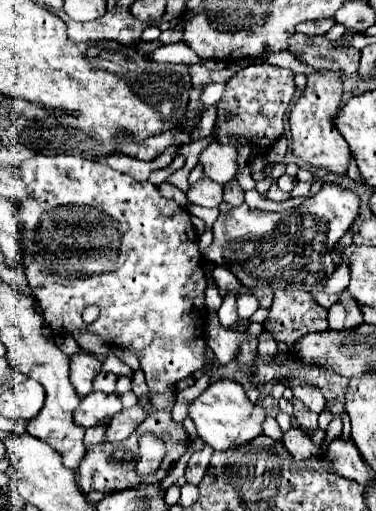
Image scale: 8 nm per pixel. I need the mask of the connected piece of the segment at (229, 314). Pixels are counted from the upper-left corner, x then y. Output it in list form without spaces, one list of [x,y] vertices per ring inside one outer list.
[[[226,294],[224,296],[224,320],[222,326],[224,328],[232,328],[238,324],[238,314],[236,314],[236,296],[234,294]]]

